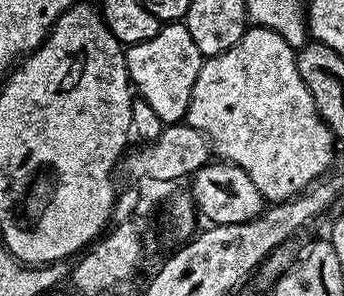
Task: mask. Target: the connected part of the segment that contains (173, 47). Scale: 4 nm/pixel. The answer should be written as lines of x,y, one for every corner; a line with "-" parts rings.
185,21
168,22
159,25
152,40
144,40
135,46
125,47
126,67
137,97
151,106
152,112
160,116
164,124
173,124
185,119
188,104
192,100
192,88
204,61
192,32
188,32

